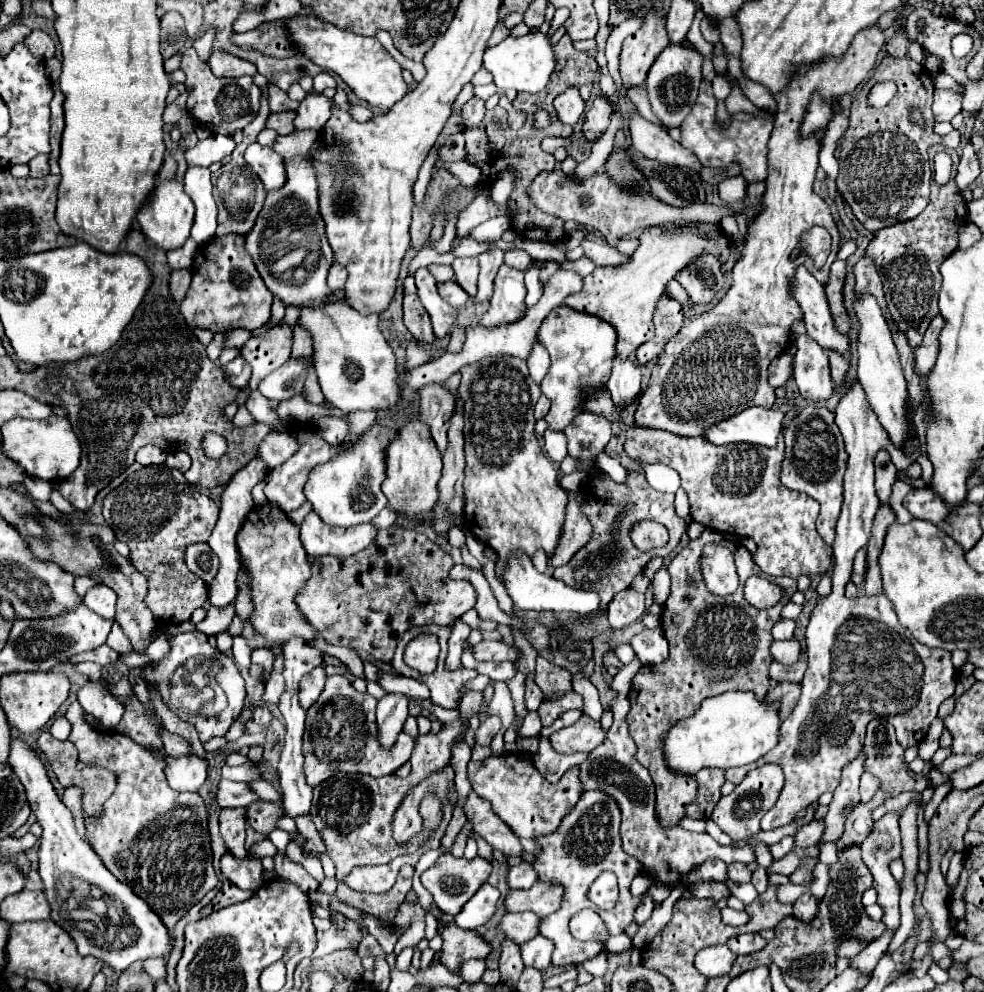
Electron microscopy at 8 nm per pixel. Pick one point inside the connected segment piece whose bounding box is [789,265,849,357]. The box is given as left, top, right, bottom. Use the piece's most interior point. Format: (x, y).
(806, 289)

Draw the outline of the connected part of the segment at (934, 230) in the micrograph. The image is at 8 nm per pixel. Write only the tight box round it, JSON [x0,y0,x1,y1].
[867,177,967,349]

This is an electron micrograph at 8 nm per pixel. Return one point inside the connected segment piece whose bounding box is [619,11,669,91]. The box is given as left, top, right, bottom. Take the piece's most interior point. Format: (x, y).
(639, 50)

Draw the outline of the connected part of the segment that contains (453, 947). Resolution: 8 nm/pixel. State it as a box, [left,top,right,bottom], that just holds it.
[433,907,491,975]

